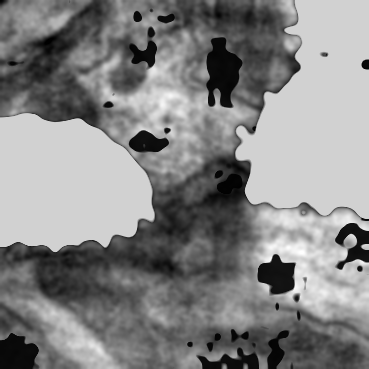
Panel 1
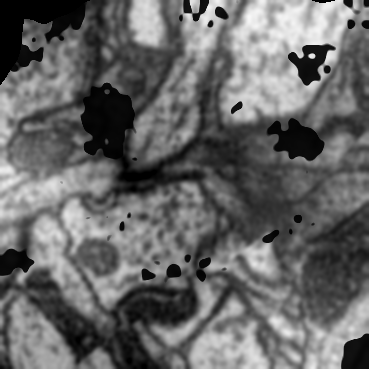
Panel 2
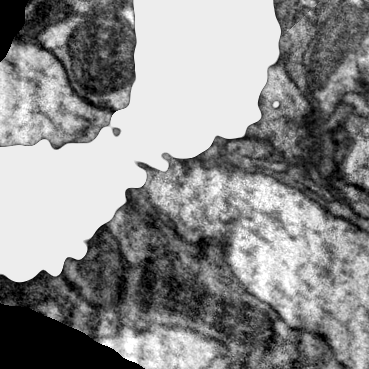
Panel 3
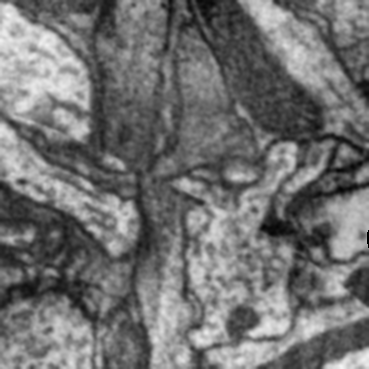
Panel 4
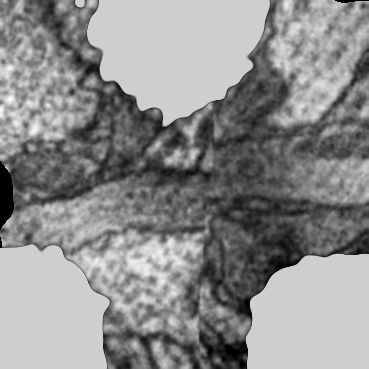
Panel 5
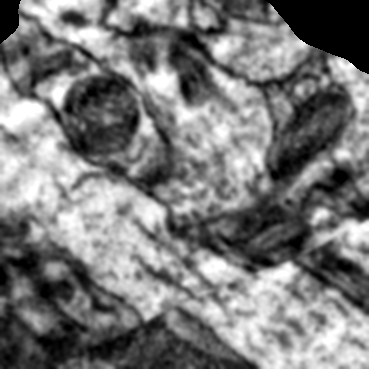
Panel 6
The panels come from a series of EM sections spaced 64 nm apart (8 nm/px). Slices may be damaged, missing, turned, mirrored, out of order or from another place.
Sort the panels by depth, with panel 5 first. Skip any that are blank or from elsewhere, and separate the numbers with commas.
5, 4, 2, 1, 3, 6

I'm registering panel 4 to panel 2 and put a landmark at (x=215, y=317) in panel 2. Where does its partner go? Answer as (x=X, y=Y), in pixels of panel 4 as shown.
(x=299, y=225)

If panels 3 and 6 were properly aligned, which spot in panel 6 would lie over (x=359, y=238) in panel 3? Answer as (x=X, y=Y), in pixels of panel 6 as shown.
(x=355, y=313)

